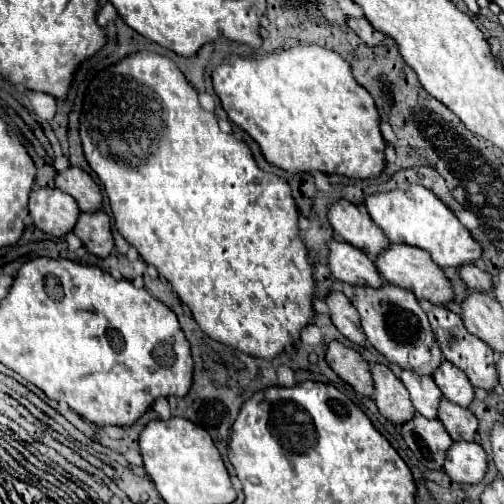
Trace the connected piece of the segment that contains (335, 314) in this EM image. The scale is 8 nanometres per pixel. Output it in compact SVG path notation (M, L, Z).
M330 292L326 304L330 308L330 318L334 326L340 330L340 334L358 346L366 346L368 340L360 326L360 314L352 306L352 302L342 292Z

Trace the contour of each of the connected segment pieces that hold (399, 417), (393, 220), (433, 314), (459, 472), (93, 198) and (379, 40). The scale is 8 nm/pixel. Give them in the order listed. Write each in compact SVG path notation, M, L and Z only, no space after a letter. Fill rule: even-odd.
M384 364L372 366L370 372L374 376L374 386L376 386L374 402L380 410L380 414L386 420L390 420L392 424L404 424L404 422L412 420L416 414L416 408L414 408L410 394L406 390L406 386L402 384L402 380L398 376L394 376L394 372Z
M412 184L410 188L398 188L384 194L372 194L366 198L366 210L370 218L384 230L390 242L408 244L430 252L432 260L442 268L460 268L474 264L482 256L482 246L460 224L454 212L428 188Z
M434 306L430 312L428 312L428 318L430 318L430 326L436 334L436 340L440 344L440 350L442 350L442 356L452 362L454 366L458 366L462 372L466 372L466 376L470 378L472 386L476 388L484 388L486 392L492 392L494 386L498 384L498 372L496 372L496 352L486 344L482 342L480 338L476 338L474 334L470 334L466 328L464 328L464 322L458 314L446 310L444 306Z
M454 442L448 450L444 470L454 482L478 484L488 470L488 456L476 442Z
M72 166L66 172L58 172L56 188L70 194L78 202L82 212L96 212L98 208L102 208L100 186L82 168Z
M350 18L350 28L368 44L368 46L380 46L384 44L386 36L382 32L378 32L368 20L354 20Z

